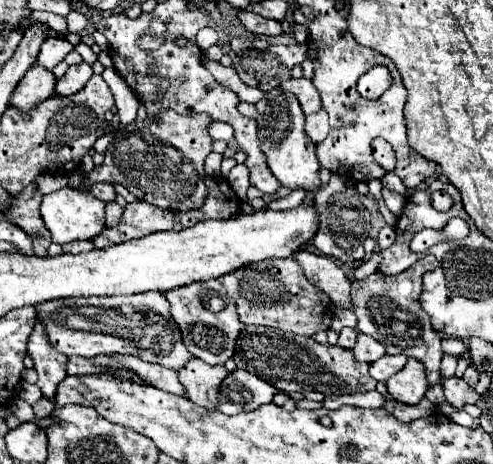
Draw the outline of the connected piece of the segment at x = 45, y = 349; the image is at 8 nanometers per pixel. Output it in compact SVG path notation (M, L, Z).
M39 319L35 321L33 333L29 335L27 353L35 361L35 371L39 373L39 381L37 381L39 389L43 391L45 397L51 397L51 401L55 401L55 389L57 389L59 381L63 381L67 377L67 373L65 373L67 355L53 349L53 345L47 339L45 325Z

